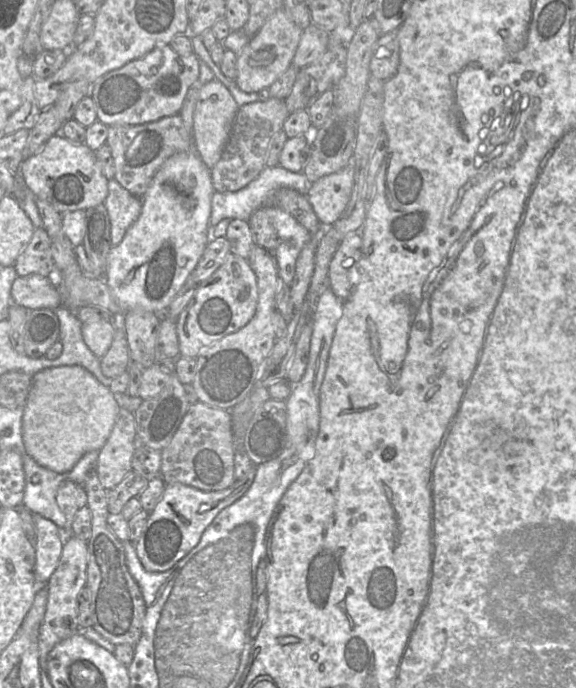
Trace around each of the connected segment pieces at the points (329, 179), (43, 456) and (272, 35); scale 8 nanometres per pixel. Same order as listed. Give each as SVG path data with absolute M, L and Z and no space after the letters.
M352 164L314 182L306 194L322 227L332 226L344 213L353 193Z
M81 366L41 370L32 376L23 409L22 435L26 450L47 469L57 473L70 472L85 454L102 449L120 408L118 396Z
M283 8L277 9L265 21L258 32L237 54L237 86L245 92L259 92L276 81L291 65L303 30L285 13Z

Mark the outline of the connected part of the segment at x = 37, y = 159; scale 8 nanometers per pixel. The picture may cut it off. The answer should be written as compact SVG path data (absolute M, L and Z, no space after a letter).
M61 134L53 135L38 153L24 159L20 175L36 198L48 201L60 213L101 205L108 194L108 179L97 164L94 151Z

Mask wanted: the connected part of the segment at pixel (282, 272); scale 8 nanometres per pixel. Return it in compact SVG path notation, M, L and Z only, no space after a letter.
M269 209L268 216L280 238L279 246L271 253L277 261L280 279L291 286L297 258L310 241L311 234L291 214L282 209Z

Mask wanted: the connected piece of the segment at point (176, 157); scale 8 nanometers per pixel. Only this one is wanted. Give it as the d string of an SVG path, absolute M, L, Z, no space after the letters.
M190 150L173 154L156 172L142 197L139 217L129 227L122 241L110 250L107 258L104 282L125 313L133 310L163 313L196 268L209 243L211 199L216 192L210 170L199 155Z

